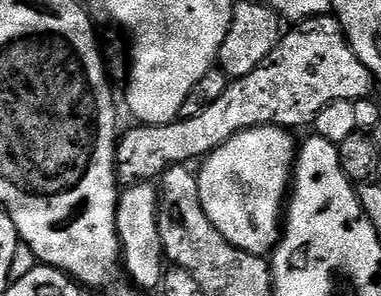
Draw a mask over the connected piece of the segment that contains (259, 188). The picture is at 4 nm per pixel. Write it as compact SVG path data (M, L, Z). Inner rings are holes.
M273 124L243 130L200 161L201 172L196 173L199 202L203 202L207 218L211 218L211 226L215 226L231 246L263 257L268 257L277 247L283 231L283 209L291 191L293 166L299 151L298 141L293 141L293 136L290 129L276 128Z

